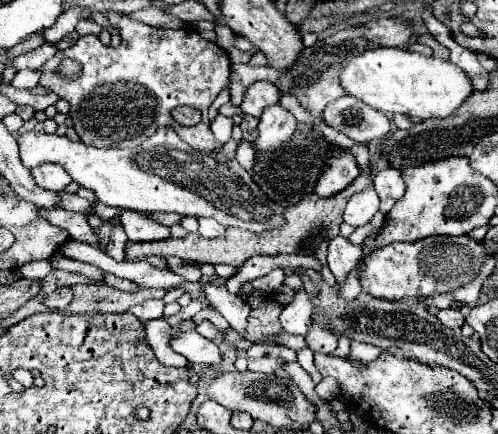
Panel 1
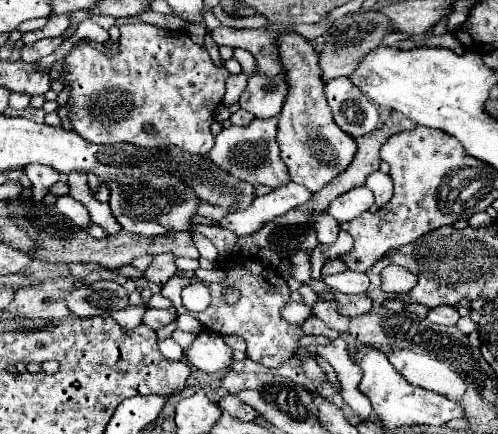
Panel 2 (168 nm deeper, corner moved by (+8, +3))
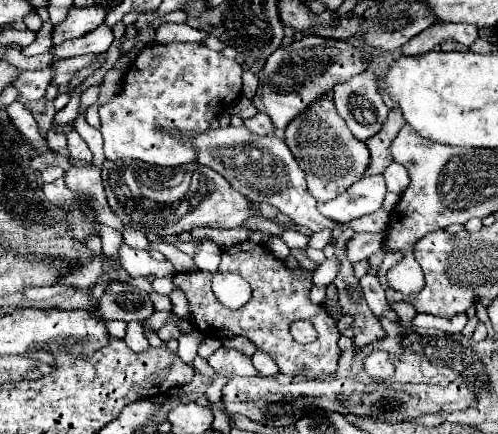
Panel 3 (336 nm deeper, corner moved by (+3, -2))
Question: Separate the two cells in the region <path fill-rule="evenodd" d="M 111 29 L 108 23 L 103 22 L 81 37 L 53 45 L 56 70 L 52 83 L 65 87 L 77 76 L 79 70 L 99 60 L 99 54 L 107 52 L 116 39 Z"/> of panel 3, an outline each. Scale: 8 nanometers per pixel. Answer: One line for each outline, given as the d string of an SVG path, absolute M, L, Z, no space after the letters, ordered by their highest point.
M103 22L81 37L77 37L74 40L66 40L61 45L53 45L53 55L56 60L62 60L78 55L107 52L113 40L116 39L111 29L108 23Z
M92 53L56 60L54 63L56 70L52 83L61 87L67 86L77 76L79 70L93 64L96 60L99 60L99 54Z

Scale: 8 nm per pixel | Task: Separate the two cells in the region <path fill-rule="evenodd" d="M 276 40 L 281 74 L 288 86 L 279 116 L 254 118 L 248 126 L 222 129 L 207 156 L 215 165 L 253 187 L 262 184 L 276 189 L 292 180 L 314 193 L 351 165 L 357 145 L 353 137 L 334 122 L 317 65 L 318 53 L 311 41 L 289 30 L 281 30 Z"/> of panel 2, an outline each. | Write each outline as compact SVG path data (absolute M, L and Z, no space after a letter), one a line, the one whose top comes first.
M281 30L276 40L281 74L288 86L279 114L276 139L290 179L314 193L351 165L357 145L353 137L349 137L334 122L324 95L325 84L321 81L320 66L317 65L318 53L311 41L289 30Z
M279 116L267 119L254 118L248 126L231 126L222 129L215 137L214 147L207 153L210 160L222 169L248 181L253 187L262 184L276 189L291 181L288 166L281 159L281 150L276 135Z

